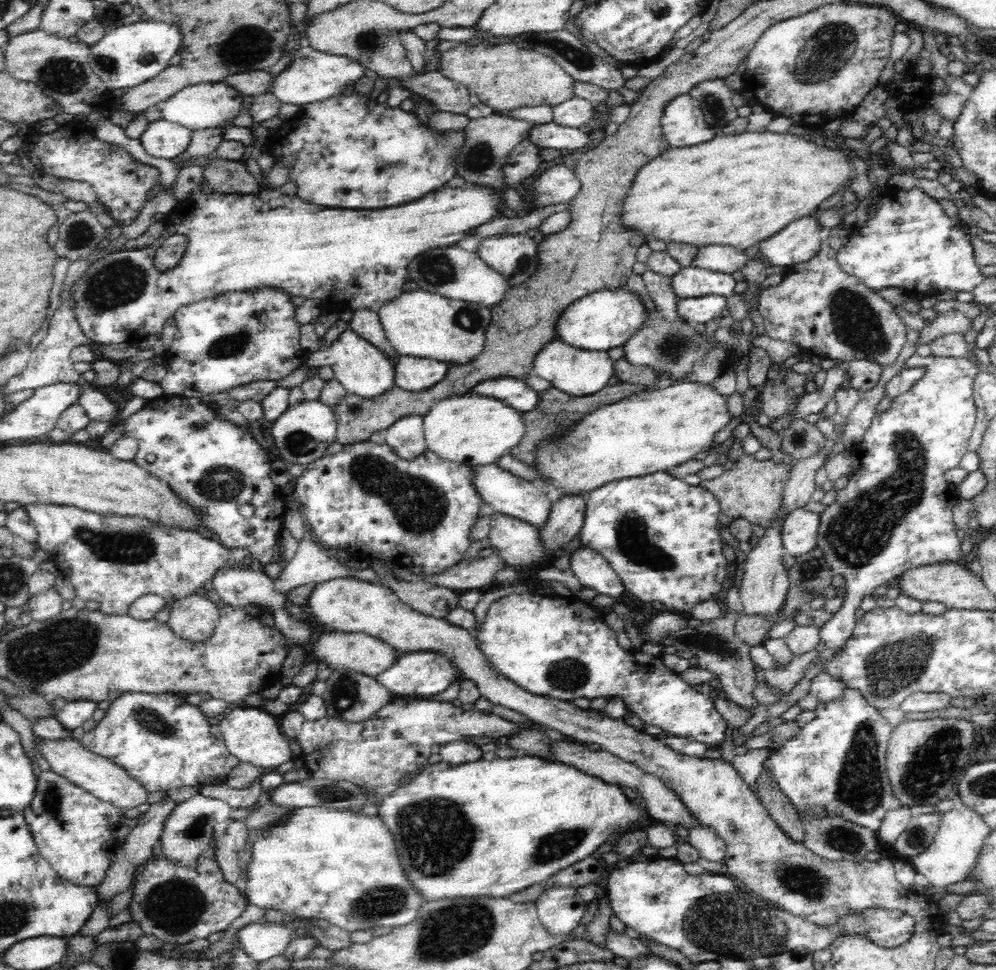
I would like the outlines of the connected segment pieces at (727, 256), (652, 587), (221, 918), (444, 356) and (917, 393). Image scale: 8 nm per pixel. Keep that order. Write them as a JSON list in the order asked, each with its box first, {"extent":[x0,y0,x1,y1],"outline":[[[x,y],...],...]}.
[{"extent":[692,246,748,275],"outline":[[[726,246],[698,247],[698,254],[692,258],[692,267],[704,268],[712,272],[731,275],[748,262],[744,251]]]},{"extent":[578,471,728,617],"outline":[[[668,471],[648,473],[644,476],[628,477],[624,480],[613,480],[611,483],[604,484],[603,487],[593,490],[585,501],[585,512],[582,528],[578,536],[582,548],[592,548],[594,552],[598,552],[611,565],[611,568],[621,578],[626,588],[628,598],[632,603],[652,603],[660,602],[668,612],[682,614],[690,617],[692,611],[698,604],[708,600],[718,600],[718,594],[722,592],[724,579],[727,575],[728,560],[724,556],[724,542],[720,537],[719,516],[720,516],[719,500],[708,489],[701,485],[691,486],[682,479],[670,475]]]},{"extent":[130,854,248,944],"outline":[[[164,854],[158,856],[156,862],[150,858],[138,876],[130,915],[136,918],[134,922],[140,922],[144,932],[154,934],[162,942],[186,944],[226,930],[244,912],[248,903],[246,894],[224,880],[223,872],[214,858],[202,854],[192,865],[184,865]]]},{"extent":[377,289,492,364],"outline":[[[416,289],[382,304],[377,311],[385,338],[399,356],[442,360],[446,364],[466,364],[484,350],[485,332],[492,323],[488,307]]]},{"extent":[817,352,980,656],"outline":[[[916,352],[910,356],[905,362],[906,368],[920,368],[924,367],[924,376],[920,377],[909,389],[908,392],[896,396],[892,400],[890,408],[885,412],[877,415],[871,420],[870,428],[866,431],[866,436],[862,438],[862,444],[858,443],[855,448],[852,449],[852,454],[858,454],[858,456],[864,456],[860,459],[860,468],[850,475],[847,484],[844,488],[836,489],[836,498],[833,503],[828,506],[826,512],[820,513],[820,526],[817,533],[817,548],[823,551],[826,562],[830,564],[834,575],[840,575],[846,581],[846,586],[841,590],[842,598],[844,600],[842,608],[835,612],[829,621],[825,622],[821,626],[821,641],[824,642],[825,648],[831,648],[834,650],[832,656],[838,656],[840,651],[843,651],[847,640],[852,636],[853,630],[856,626],[856,610],[861,606],[862,600],[865,596],[871,595],[871,593],[884,584],[888,584],[892,579],[903,575],[906,571],[911,571],[912,568],[920,568],[926,565],[934,565],[941,563],[958,563],[962,558],[962,550],[960,540],[957,536],[958,526],[954,522],[942,522],[942,520],[953,520],[953,516],[950,518],[942,518],[946,516],[944,510],[950,512],[950,508],[942,506],[946,502],[950,502],[950,498],[958,496],[957,491],[954,489],[952,492],[944,492],[946,490],[946,482],[944,482],[944,472],[950,470],[950,468],[956,468],[960,464],[961,458],[968,452],[967,444],[971,439],[975,422],[977,421],[977,408],[975,405],[974,389],[974,376],[980,372],[980,368],[974,359],[970,357],[941,357],[941,356],[919,356]]]}]

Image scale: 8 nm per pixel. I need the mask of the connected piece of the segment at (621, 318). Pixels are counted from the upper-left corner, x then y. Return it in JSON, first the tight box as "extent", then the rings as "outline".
{"extent":[556,286,648,351],"outline":[[[626,286],[623,288],[602,288],[598,292],[588,293],[568,308],[559,316],[556,324],[556,339],[563,340],[574,348],[584,350],[608,351],[616,346],[623,346],[636,331],[644,326],[648,309],[640,297]]]}

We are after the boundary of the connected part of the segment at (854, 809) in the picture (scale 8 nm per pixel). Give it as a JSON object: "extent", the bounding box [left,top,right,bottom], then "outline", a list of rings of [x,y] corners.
{"extent":[763,684,901,831],"outline":[[[845,684],[844,692],[842,692],[840,698],[836,698],[836,700],[830,702],[819,702],[813,711],[815,718],[799,729],[799,733],[793,739],[787,740],[779,751],[774,754],[769,754],[768,758],[764,761],[763,768],[765,768],[765,770],[769,772],[769,776],[777,782],[777,787],[780,789],[780,792],[783,792],[786,798],[792,802],[799,816],[803,813],[810,813],[810,815],[819,816],[820,818],[822,818],[822,816],[839,815],[844,820],[849,820],[858,826],[879,831],[884,816],[886,816],[889,811],[901,808],[901,803],[893,793],[893,786],[889,781],[889,774],[887,773],[887,746],[894,726],[880,714],[877,708],[870,706],[866,702],[866,699],[857,688],[848,688]]]}

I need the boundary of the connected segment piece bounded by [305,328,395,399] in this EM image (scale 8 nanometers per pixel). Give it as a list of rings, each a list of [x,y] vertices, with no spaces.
[[[350,328],[342,332],[329,347],[311,352],[305,363],[309,367],[329,366],[334,371],[334,378],[348,393],[365,399],[374,399],[395,385],[394,361],[388,360],[388,357],[384,356],[379,348],[364,340]]]

